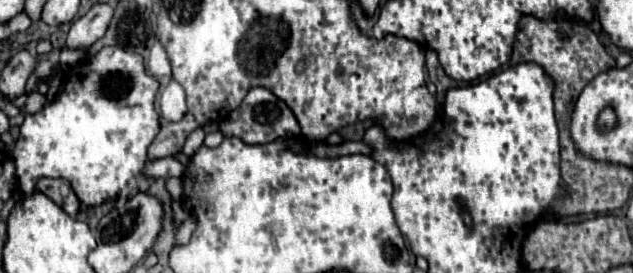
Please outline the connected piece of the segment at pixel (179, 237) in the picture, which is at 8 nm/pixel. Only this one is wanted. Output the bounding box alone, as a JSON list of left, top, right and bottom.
[175,218,195,246]

